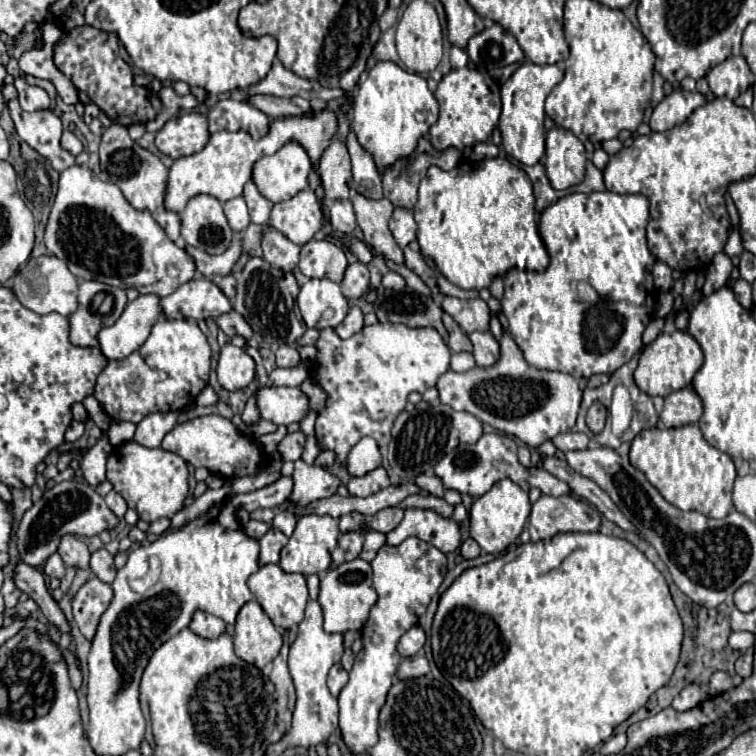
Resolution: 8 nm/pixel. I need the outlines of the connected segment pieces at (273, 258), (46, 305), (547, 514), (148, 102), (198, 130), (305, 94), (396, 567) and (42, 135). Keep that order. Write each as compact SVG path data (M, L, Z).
M269 228L263 234L263 258L275 268L291 272L299 262L299 252L301 248L275 228Z
M39 256L39 258L29 258L25 266L19 268L13 284L13 292L19 298L19 302L37 312L37 314L49 314L49 312L59 312L63 316L69 316L77 310L77 280L61 262L57 256Z
M541 496L529 514L531 540L549 540L557 532L597 532L601 516L595 506L575 496Z
M81 26L69 32L65 42L55 48L55 66L75 84L77 90L85 92L89 100L95 102L115 124L145 124L161 111L160 98L147 87L135 86L131 68L117 54L119 47L119 39L115 33L103 32L93 26Z
M185 112L177 118L171 118L155 138L157 148L171 156L173 160L181 156L189 156L205 148L209 140L207 120L199 112Z
M273 60L273 66L269 70L269 74L249 86L247 90L249 96L255 96L255 94L267 94L267 96L285 96L285 98L291 98L291 96L301 96L305 100L311 100L311 98L319 98L323 102L329 102L329 100L337 100L343 96L341 90L329 90L329 88L323 88L319 86L317 82L311 82L307 78L301 78L297 76L295 72L283 68L283 64L279 60Z
M407 538L399 546L383 546L371 562L373 586L377 590L377 604L371 608L371 616L363 628L363 650L355 656L355 664L349 672L349 682L339 694L339 728L347 748L357 752L367 752L377 744L377 716L385 704L385 696L391 688L393 674L399 666L397 640L417 624L413 606L429 606L433 594L443 582L443 560L445 554L435 546L419 540Z
M9 100L9 112L17 134L41 156L49 158L57 172L75 164L75 156L61 148L61 120L51 110L21 110L17 100Z

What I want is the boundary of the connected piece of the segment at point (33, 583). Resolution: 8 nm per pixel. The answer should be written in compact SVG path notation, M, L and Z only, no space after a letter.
M19 560L13 570L13 580L21 592L25 592L29 598L33 598L39 604L39 608L43 610L43 614L47 616L47 620L51 624L57 624L61 632L69 630L69 624L67 624L63 612L59 610L53 596L47 592L47 586L43 582L43 574L37 568Z

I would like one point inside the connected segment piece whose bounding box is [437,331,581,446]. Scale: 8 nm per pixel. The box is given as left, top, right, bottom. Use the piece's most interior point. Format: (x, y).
(534, 405)

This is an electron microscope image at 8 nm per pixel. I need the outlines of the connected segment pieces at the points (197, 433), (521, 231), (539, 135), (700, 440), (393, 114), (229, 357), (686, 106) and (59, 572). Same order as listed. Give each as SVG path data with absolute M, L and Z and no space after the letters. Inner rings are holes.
M201 416L195 420L187 420L183 424L177 424L173 432L167 432L165 440L161 442L161 448L179 454L187 462L191 462L195 468L205 466L211 472L219 472L225 478L257 474L265 466L265 456L257 448L255 440L253 438L249 440L231 424L231 420L221 416Z
M497 156L479 162L467 160L453 170L431 166L427 176L419 184L413 214L417 222L417 242L421 246L421 254L425 258L431 258L435 262L435 268L459 288L487 288L493 278L503 276L509 268L543 272L549 266L549 254L537 230L531 180L523 168L511 164L507 158Z
M523 62L513 76L501 86L501 104L503 112L499 118L499 130L501 130L501 146L503 150L519 160L521 164L533 166L541 160L545 154L545 98L553 90L555 84L559 84L563 78L563 72L557 66L539 66L533 62Z
M697 424L639 432L631 442L629 458L673 506L681 510L697 510L709 518L725 518L733 510L731 494L737 476L733 460L729 454L709 446Z
M377 62L367 72L367 78L359 82L359 90L353 98L351 128L357 134L359 144L373 154L379 172L383 172L395 160L409 156L415 150L417 140L433 125L432 116L436 120L438 114L439 104L423 76L405 72L395 62Z
M229 342L221 348L217 378L225 390L241 390L255 378L255 360Z
M673 90L657 104L649 120L649 126L653 132L665 132L677 124L683 124L693 114L693 110L699 108L701 104L705 104L703 94Z
M53 554L47 562L45 562L45 574L47 576L55 576L55 578L63 578L65 576L65 564L61 560L59 554Z

